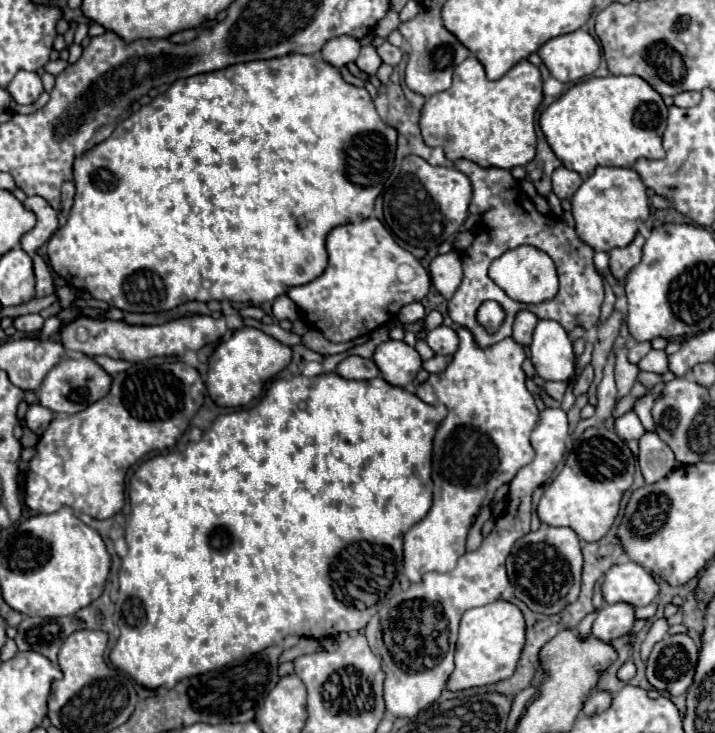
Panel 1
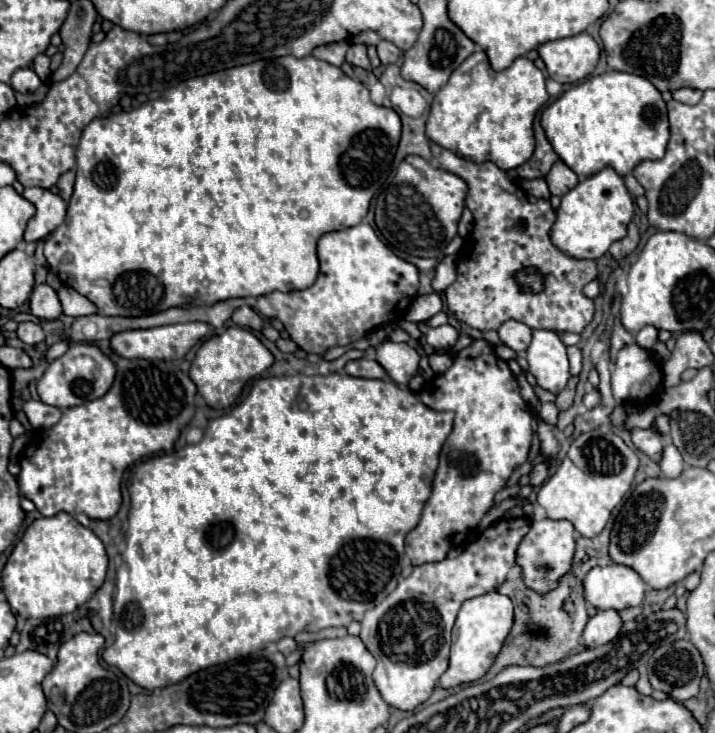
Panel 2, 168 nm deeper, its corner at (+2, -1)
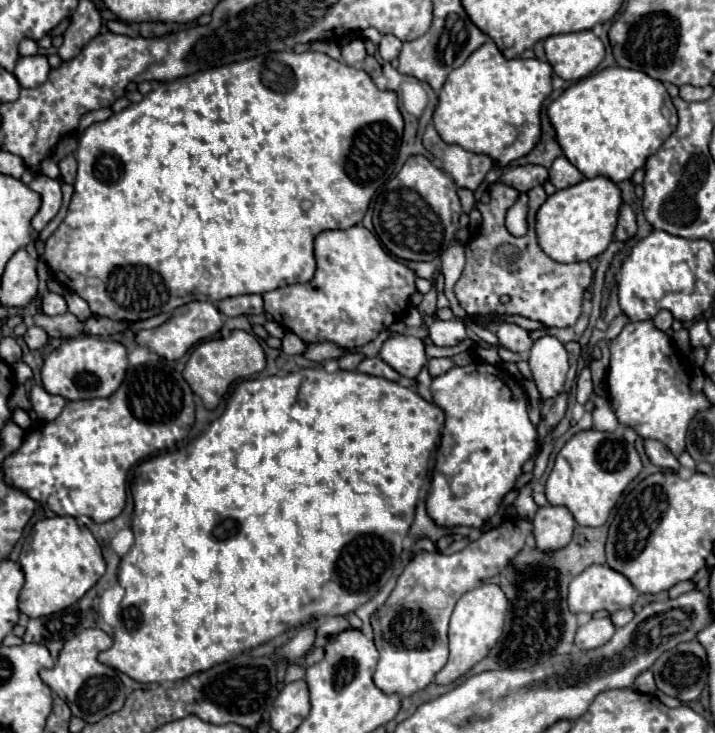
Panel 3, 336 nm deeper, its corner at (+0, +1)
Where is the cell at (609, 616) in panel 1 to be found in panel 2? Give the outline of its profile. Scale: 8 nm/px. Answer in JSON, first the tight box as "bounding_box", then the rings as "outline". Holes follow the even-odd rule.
{"bounding_box":[582,609,622,649],"outline":[[[612,609],[598,611],[594,617],[590,617],[590,621],[584,627],[584,633],[582,633],[584,645],[592,649],[598,645],[610,643],[618,637],[620,629],[622,629],[622,621],[618,611],[612,611]]]}

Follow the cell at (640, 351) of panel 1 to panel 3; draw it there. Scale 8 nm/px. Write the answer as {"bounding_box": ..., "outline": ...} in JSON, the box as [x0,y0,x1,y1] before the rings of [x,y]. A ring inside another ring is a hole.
{"bounding_box":[652,311,674,331],"outline":[[[660,311],[660,313],[656,313],[656,317],[654,317],[652,321],[654,321],[656,329],[660,329],[660,331],[668,331],[674,319],[672,319],[672,313],[668,313],[668,311]]]}

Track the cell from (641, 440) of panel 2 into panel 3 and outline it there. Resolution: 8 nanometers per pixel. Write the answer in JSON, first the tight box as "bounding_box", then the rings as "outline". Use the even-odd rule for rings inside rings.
{"bounding_box":[644,439,680,471],"outline":[[[644,439],[644,449],[646,449],[646,455],[650,457],[650,461],[654,465],[666,467],[666,469],[674,469],[674,471],[680,469],[678,459],[670,453],[670,449],[664,443],[654,441],[654,439]]]}

